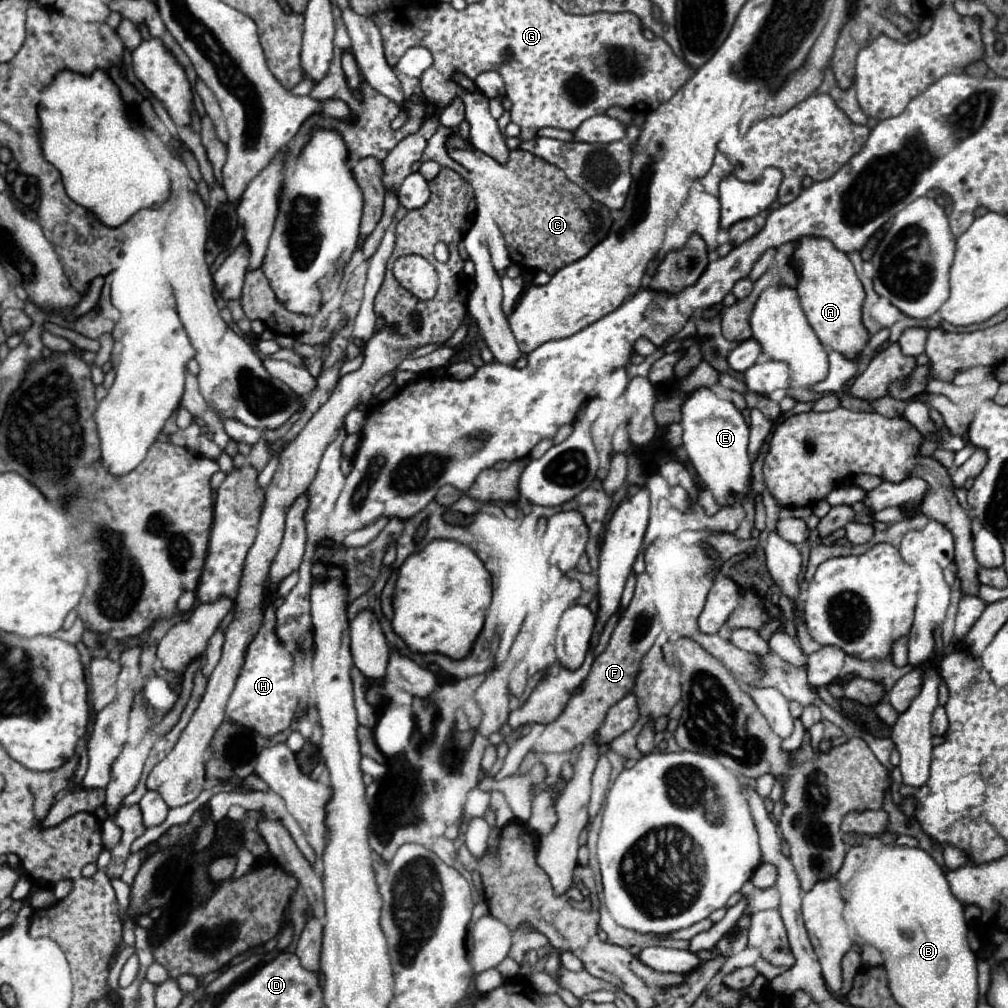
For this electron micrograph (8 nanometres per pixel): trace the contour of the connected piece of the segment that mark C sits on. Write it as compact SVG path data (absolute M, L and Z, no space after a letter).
M464 120L458 127L457 131L453 131L453 135L449 137L447 141L447 151L449 151L449 157L467 157L467 171L471 171L471 183L475 187L474 195L478 201L478 211L476 211L476 219L473 219L473 224L469 230L464 234L463 238L459 242L459 253L463 260L471 261L469 259L469 253L465 249L465 235L471 233L471 231L477 231L477 233L485 233L487 235L487 247L489 237L491 233L497 229L505 241L507 251L509 251L509 257L511 264L519 265L523 269L535 269L535 271L545 271L549 275L557 273L561 267L573 263L573 261L579 261L581 257L585 257L589 253L587 247L591 247L589 239L593 239L595 243L599 241L599 235L595 237L595 231L597 231L597 223L591 221L591 217L587 217L587 211L583 211L583 199L581 199L581 189L577 185L573 185L565 173L561 169L557 169L555 165L549 165L545 163L543 159L527 153L527 151L521 151L519 148L521 139L519 137L507 138L507 146L511 151L511 157L507 161L507 165L499 165L495 159L491 159L489 155L477 151L469 141L467 141L470 133L470 125Z

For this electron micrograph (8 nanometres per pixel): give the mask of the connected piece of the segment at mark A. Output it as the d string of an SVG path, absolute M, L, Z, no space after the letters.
M801 237L789 265L797 273L797 293L807 321L819 341L825 349L839 351L845 357L857 357L865 349L869 333L861 323L861 303L865 299L865 291L849 257L825 237Z

